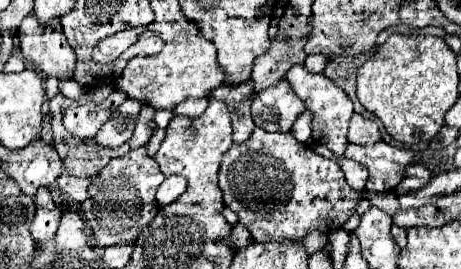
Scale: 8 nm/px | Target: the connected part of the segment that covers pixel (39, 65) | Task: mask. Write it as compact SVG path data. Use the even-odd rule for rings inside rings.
M27 16L17 36L23 58L29 60L43 76L53 76L57 80L73 78L77 56L69 46L59 20L53 20L49 28L41 28L35 16Z

